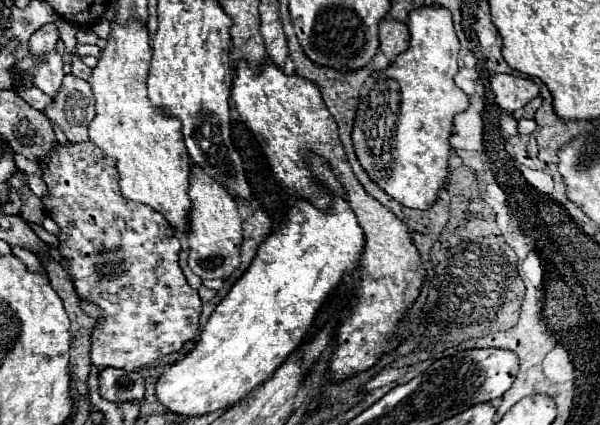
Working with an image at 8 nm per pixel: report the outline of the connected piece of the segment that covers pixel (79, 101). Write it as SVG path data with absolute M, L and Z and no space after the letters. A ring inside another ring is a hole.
M66 75L54 95L54 103L44 111L60 125L70 143L88 141L88 125L94 119L94 95L84 79Z

